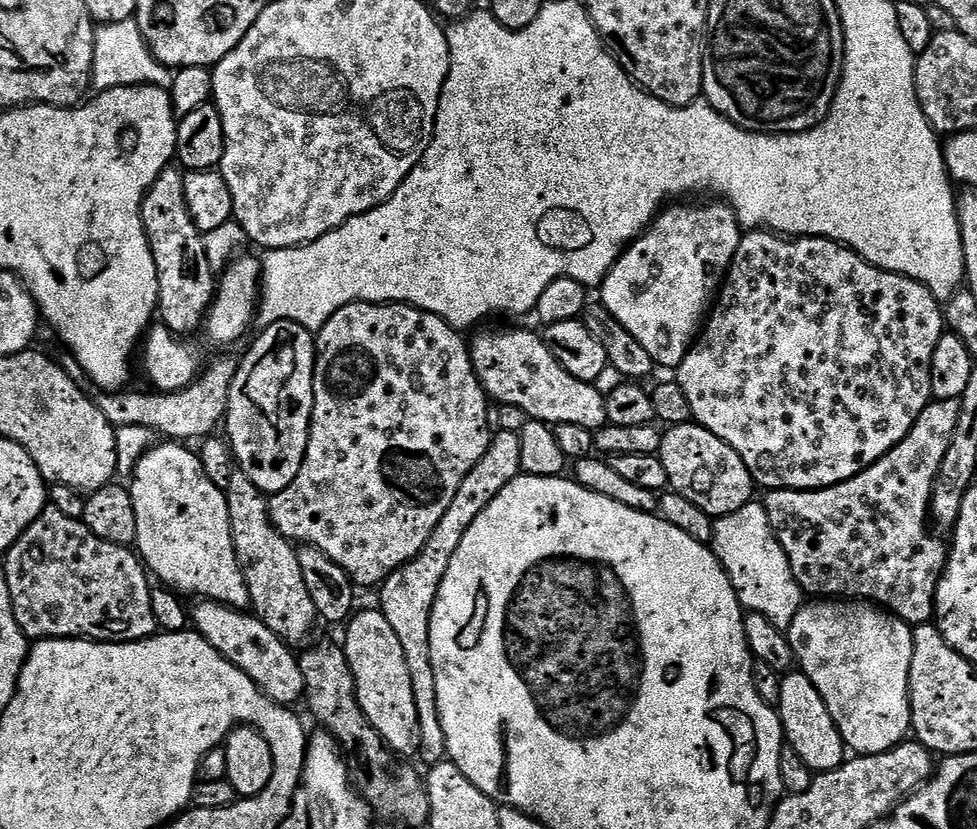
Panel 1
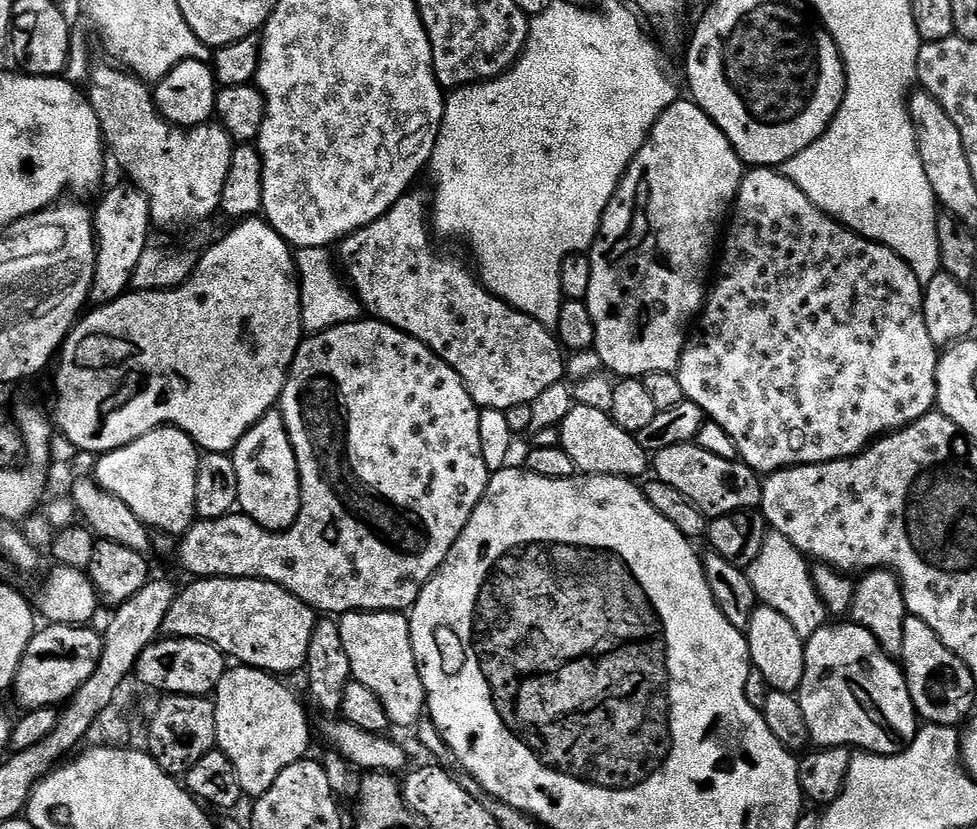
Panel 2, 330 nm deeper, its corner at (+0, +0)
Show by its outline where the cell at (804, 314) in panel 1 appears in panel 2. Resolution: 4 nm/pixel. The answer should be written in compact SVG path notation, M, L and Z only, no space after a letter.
M756 166L751 170L745 171L742 182L740 183L740 189L736 195L736 202L730 209L730 219L726 224L726 235L722 240L722 248L723 244L724 253L722 253L721 256L719 253L718 256L718 264L720 260L720 277L718 277L717 280L715 277L710 291L707 293L706 303L698 319L695 321L694 331L687 337L684 353L680 356L680 364L676 367L675 374L678 378L678 382L682 382L684 398L690 402L694 402L704 411L707 419L718 422L718 426L722 426L722 430L726 430L726 434L730 434L730 438L734 438L736 455L743 463L747 464L749 468L753 468L757 474L771 474L773 472L779 472L781 468L795 468L798 464L825 464L831 460L855 458L859 452L863 452L869 444L879 440L880 437L888 435L889 432L899 432L900 429L906 427L906 425L913 424L918 418L922 418L928 412L936 408L936 375L938 374L938 362L940 361L941 353L930 338L930 333L926 330L926 318L924 317L924 285L921 284L919 278L914 274L914 270L902 257L891 252L886 245L877 244L874 240L868 240L864 236L859 236L858 233L851 232L846 225L839 224L834 217L827 216L822 209L818 206L814 206L814 202L810 202L810 198L806 198L806 194L802 194L802 190L798 190L798 186L794 186L794 182L790 182L790 178L784 176L783 171L777 170L772 166Z

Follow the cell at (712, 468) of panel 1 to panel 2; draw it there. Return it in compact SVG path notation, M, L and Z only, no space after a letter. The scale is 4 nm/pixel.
M694 442L682 446L670 446L666 450L655 453L655 479L666 482L666 486L674 486L678 494L686 494L698 506L698 510L709 518L752 510L760 502L761 477L743 462L718 458L707 450L702 450Z

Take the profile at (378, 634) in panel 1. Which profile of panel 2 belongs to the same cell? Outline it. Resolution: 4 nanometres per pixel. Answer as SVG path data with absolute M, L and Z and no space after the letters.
M345 612L339 617L352 680L378 694L389 725L415 729L426 712L426 697L414 658L409 617L398 612Z

